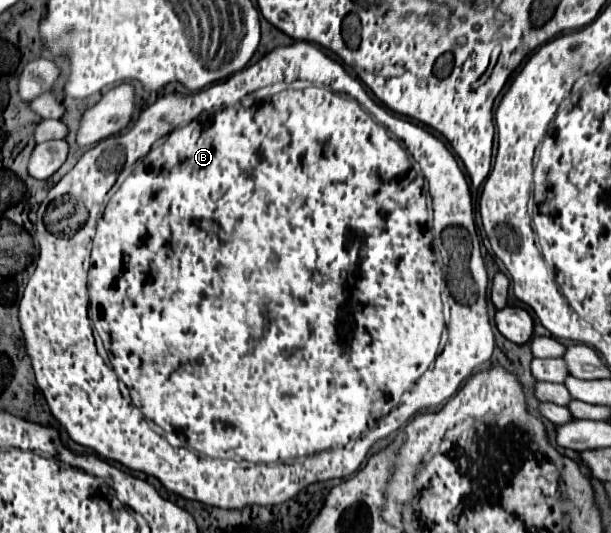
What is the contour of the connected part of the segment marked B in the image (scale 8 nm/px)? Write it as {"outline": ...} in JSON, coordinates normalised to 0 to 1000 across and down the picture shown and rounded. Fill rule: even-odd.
{"outline":[[[483,79],[476,86],[457,86],[450,94],[444,94],[440,101],[434,101],[421,120],[414,124],[404,124],[376,143],[375,150],[368,154],[358,154],[339,169],[329,169],[322,176],[309,176],[309,180],[267,180],[260,184],[250,199],[244,199],[241,206],[231,210],[227,225],[218,233],[218,240],[211,240],[208,248],[201,251],[191,251],[191,255],[182,255],[175,263],[165,263],[155,278],[149,278],[146,285],[139,285],[133,293],[133,300],[123,308],[123,319],[116,319],[113,326],[106,326],[100,334],[100,345],[110,345],[110,341],[129,341],[136,345],[136,353],[123,349],[113,364],[119,368],[119,375],[133,375],[133,383],[139,383],[139,413],[61,413],[61,435],[57,435],[57,450],[61,450],[61,462],[64,462],[64,484],[61,484],[61,503],[54,510],[54,518],[47,522],[44,537],[41,537],[41,548],[38,548],[38,559],[34,559],[34,574],[31,574],[31,600],[34,600],[34,615],[38,615],[38,627],[41,627],[41,645],[44,645],[44,664],[51,668],[51,679],[54,679],[54,694],[57,694],[57,705],[61,705],[61,720],[64,728],[70,732],[74,739],[74,750],[87,773],[87,780],[100,792],[100,799],[113,811],[113,818],[126,829],[126,833],[136,833],[142,841],[152,841],[165,859],[172,863],[188,863],[188,867],[198,867],[201,874],[214,878],[214,882],[227,882],[227,886],[237,886],[244,893],[254,893],[277,923],[290,927],[290,931],[300,931],[306,938],[322,938],[322,942],[332,942],[339,949],[352,949],[352,953],[372,953],[372,957],[398,957],[401,949],[447,949],[447,946],[460,946],[460,942],[470,942],[476,938],[486,923],[493,923],[499,912],[506,908],[516,908],[516,904],[532,904],[532,901],[545,901],[545,897],[568,897],[574,893],[578,886],[588,882],[591,867],[597,863],[604,841],[624,826],[624,822],[633,822],[640,811],[653,807],[660,795],[666,795],[682,773],[696,769],[696,765],[712,765],[725,754],[732,754],[755,724],[758,713],[764,713],[774,694],[784,687],[784,683],[794,683],[804,664],[807,664],[807,653],[810,653],[810,630],[807,630],[807,619],[804,619],[804,608],[800,608],[800,585],[797,585],[797,533],[800,533],[800,518],[797,518],[797,507],[794,507],[794,492],[791,492],[791,480],[787,480],[787,469],[784,469],[784,443],[781,443],[781,432],[777,432],[777,413],[774,413],[774,383],[771,383],[771,360],[768,360],[768,345],[761,338],[761,330],[755,326],[755,315],[748,308],[748,300],[741,296],[741,289],[728,278],[728,270],[722,263],[715,263],[705,248],[699,248],[696,240],[663,225],[663,221],[653,221],[650,214],[630,206],[627,199],[620,199],[617,191],[610,191],[601,173],[594,169],[594,161],[588,158],[588,150],[574,146],[558,120],[552,120],[548,113],[535,109],[529,101],[525,88],[507,79]],[[273,255],[270,270],[260,274],[260,278],[247,278],[260,259]],[[669,289],[682,300],[682,311],[686,319],[679,319],[679,311],[673,308],[669,300]],[[208,311],[221,311],[218,326],[205,338],[205,345],[198,345],[198,353],[185,364],[185,368],[175,368],[178,356],[188,349],[191,334],[195,334],[195,323]],[[692,338],[702,345],[702,364],[709,371],[709,394],[712,394],[712,409],[709,409],[709,428],[699,424],[699,379],[696,379],[696,368],[692,368]],[[155,435],[155,447],[152,447],[152,469],[149,469],[149,503],[146,503],[146,559],[142,559],[142,510],[136,503],[136,492],[146,477],[146,465],[149,465],[149,443]],[[712,443],[722,443],[722,458],[728,465],[728,477],[732,477],[732,492],[728,492],[728,503],[735,503],[735,495],[755,495],[755,503],[741,503],[741,510],[732,510],[728,507],[728,518],[722,510],[722,495],[715,488],[715,477],[712,477],[712,465],[709,465],[709,454],[702,454],[702,447],[712,447]],[[152,619],[162,627],[162,634],[169,638],[169,649],[175,657],[175,668],[178,668],[178,679],[185,687],[185,698],[172,679],[169,672],[159,664],[159,653],[155,653],[155,638],[152,638]],[[725,619],[733,623],[732,645],[728,653],[720,657],[720,638]],[[709,681],[705,690],[705,702],[692,702],[696,690],[702,690],[702,683]],[[198,717],[205,717],[205,724],[211,728],[211,739],[214,743],[205,743],[198,735]],[[646,747],[653,754],[650,765],[643,765],[637,773],[637,750],[646,754]]]}

